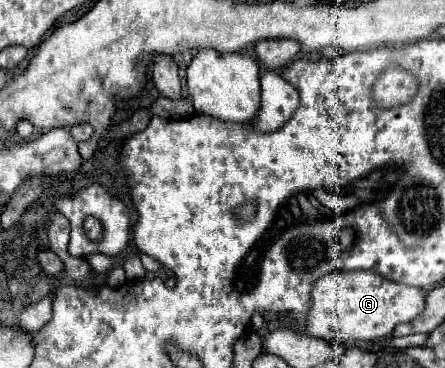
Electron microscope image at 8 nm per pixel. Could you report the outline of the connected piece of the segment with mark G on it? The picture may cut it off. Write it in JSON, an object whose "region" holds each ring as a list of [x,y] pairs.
{"region":[[[330,271],[312,287],[312,309],[306,333],[326,341],[376,341],[390,337],[398,323],[416,319],[424,311],[424,291],[394,283],[372,271]]]}

